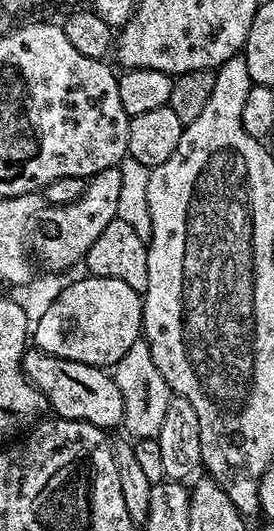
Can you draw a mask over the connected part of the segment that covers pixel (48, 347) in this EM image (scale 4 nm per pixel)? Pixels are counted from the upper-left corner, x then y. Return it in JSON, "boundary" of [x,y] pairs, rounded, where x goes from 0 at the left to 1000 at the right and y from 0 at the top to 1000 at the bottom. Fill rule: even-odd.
{"boundary":[[[307,518],[296,529],[248,537],[175,576],[161,591],[124,605],[124,650],[150,665],[175,665],[186,672],[223,672],[245,680],[281,680],[354,691],[420,691],[445,669],[474,661],[493,642],[515,640],[526,608],[526,569],[515,554],[489,548],[489,540],[445,533],[445,525],[387,525]]]}

